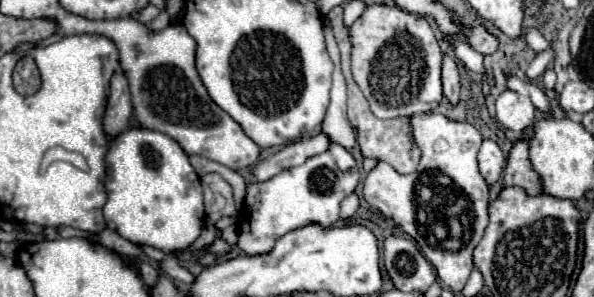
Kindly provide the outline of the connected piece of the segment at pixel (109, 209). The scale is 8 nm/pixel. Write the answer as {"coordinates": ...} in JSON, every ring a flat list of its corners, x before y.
{"coordinates":[[132,128,116,136,106,154,106,192,108,202,104,206,104,220,108,228,116,230,122,238,134,244,148,244,164,254,176,254,190,248,204,228,204,198,200,178,180,144,166,134,146,128]]}

